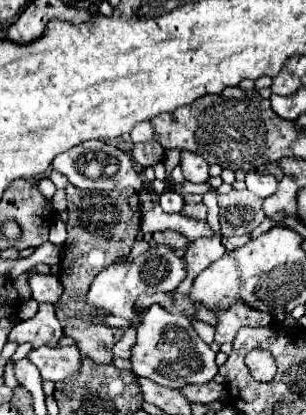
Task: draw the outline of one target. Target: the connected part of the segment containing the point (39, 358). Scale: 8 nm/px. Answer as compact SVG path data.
M39 347L33 349L27 355L33 365L41 371L43 379L49 379L53 383L65 381L71 375L77 375L81 369L81 353L79 349L73 347Z

